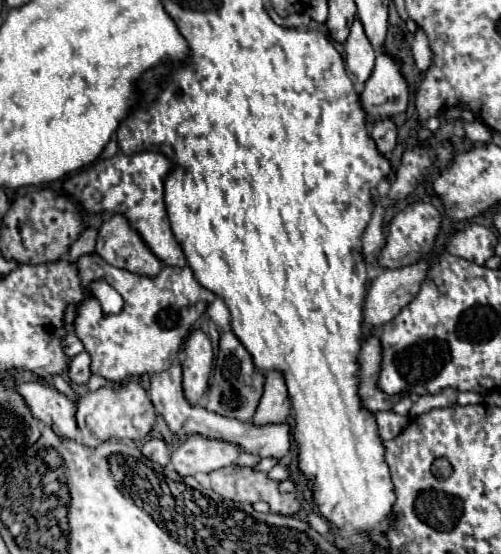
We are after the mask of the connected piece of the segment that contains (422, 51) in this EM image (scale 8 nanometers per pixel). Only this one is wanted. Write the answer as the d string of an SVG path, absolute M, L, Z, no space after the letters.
M421 28L413 36L411 52L413 52L413 58L415 58L415 64L417 64L419 72L425 72L427 66L431 64L431 48L429 48L429 40L427 40L427 36Z

